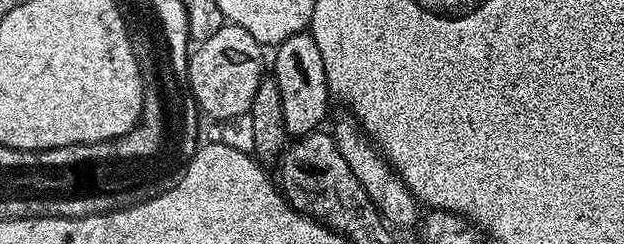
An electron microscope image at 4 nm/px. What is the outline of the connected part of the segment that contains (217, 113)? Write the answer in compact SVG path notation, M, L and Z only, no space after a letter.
M228 23L211 38L200 42L188 54L190 91L198 110L202 114L210 113L217 121L229 121L232 117L244 118L263 79L261 53L262 46L258 45L254 37L247 35L243 27Z

